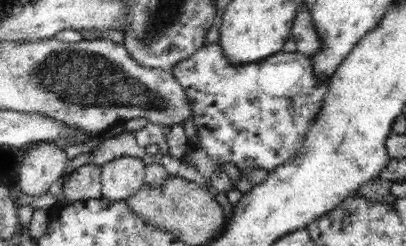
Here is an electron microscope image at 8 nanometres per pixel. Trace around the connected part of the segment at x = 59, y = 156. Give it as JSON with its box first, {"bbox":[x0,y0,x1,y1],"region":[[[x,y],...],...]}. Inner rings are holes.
{"bbox":[19,142,69,198],"region":[[[50,142],[31,147],[21,155],[19,162],[20,191],[35,198],[50,189],[63,174],[69,160],[65,147]]]}

